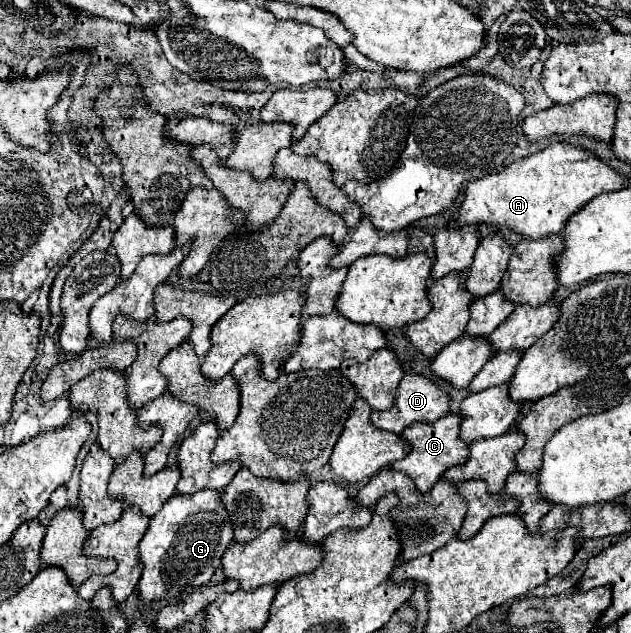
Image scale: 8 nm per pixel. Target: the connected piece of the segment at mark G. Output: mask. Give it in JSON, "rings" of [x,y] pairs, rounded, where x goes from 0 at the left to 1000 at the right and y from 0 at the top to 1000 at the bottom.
{"rings":[[[319,774],[309,780],[296,780],[296,784],[290,780],[271,784],[261,793],[261,799],[239,818],[233,840],[220,856],[220,885],[227,891],[227,907],[217,926],[217,942],[230,954],[242,954],[252,948],[277,945],[277,935],[281,935],[281,945],[290,945],[293,938],[306,935],[306,929],[319,929],[331,923],[334,910],[350,894],[350,878],[366,859],[366,850],[369,850],[369,834],[350,796],[350,777]]]}

